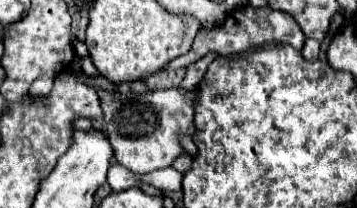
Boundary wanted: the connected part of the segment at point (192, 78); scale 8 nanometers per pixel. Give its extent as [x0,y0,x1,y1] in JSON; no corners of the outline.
[178,53,216,93]

